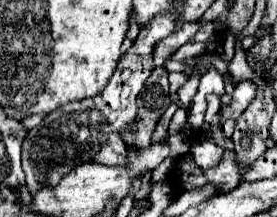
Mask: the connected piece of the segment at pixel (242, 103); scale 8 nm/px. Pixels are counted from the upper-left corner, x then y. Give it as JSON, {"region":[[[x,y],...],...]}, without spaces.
{"region":[[[242,81],[236,85],[234,89],[234,97],[232,97],[232,103],[228,107],[222,107],[222,115],[224,115],[224,121],[226,119],[238,119],[238,115],[250,105],[250,101],[254,99],[256,95],[256,87],[252,81]]]}

